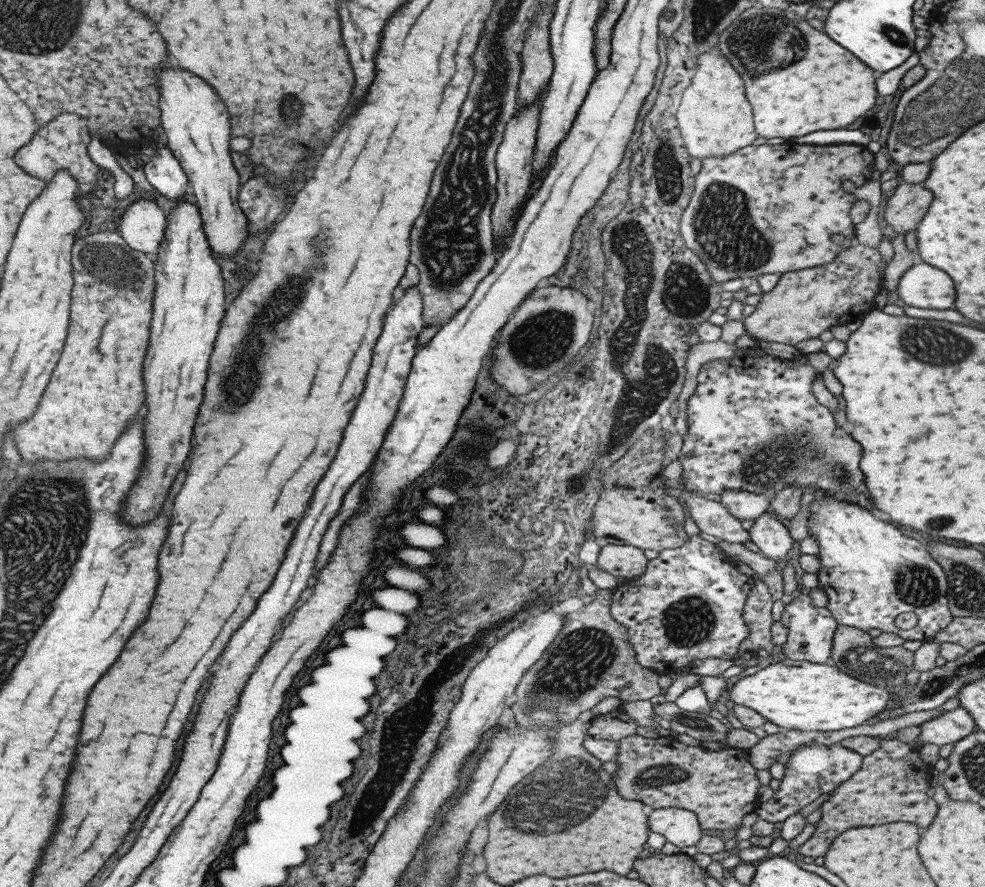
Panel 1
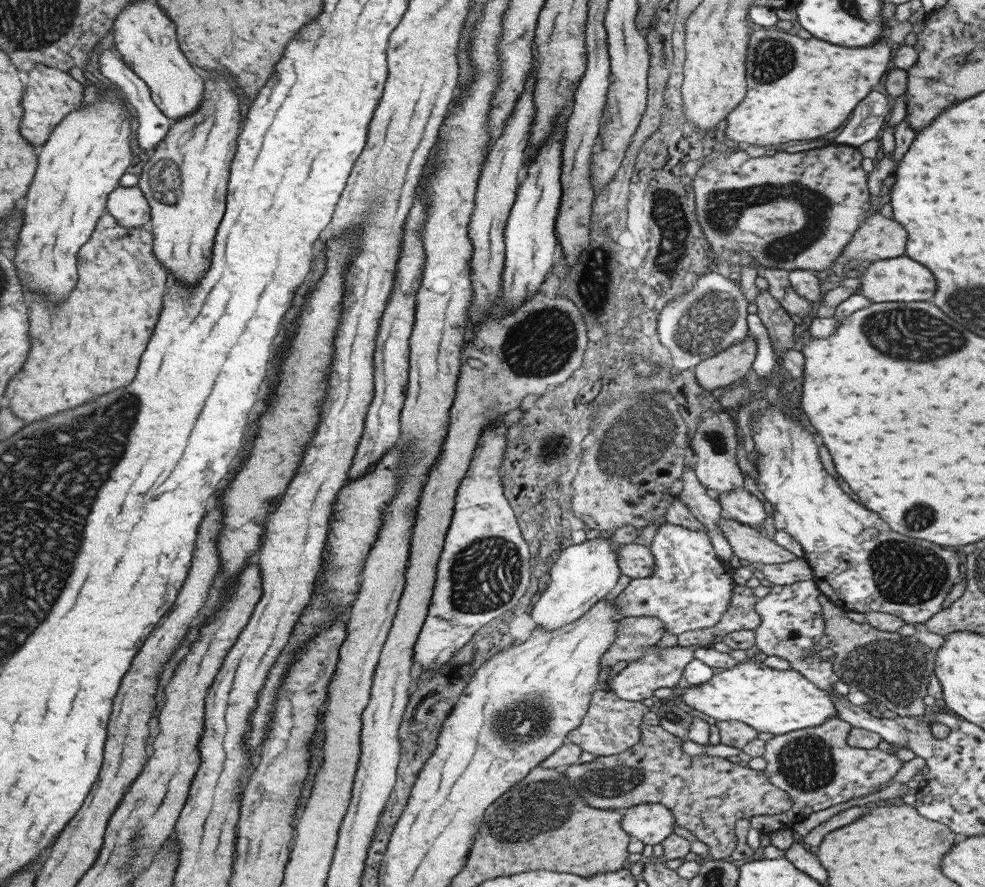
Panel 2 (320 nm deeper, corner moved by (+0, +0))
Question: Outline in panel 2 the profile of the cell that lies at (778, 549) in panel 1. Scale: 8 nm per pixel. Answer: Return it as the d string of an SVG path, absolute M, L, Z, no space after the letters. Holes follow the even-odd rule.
M742 486L728 490L726 493L719 493L716 500L720 504L724 516L759 530L758 525L765 518L763 503Z

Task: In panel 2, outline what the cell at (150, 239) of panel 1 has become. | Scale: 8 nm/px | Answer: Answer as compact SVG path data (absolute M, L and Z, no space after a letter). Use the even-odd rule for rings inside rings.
M120 185L108 198L108 210L121 226L137 228L152 220L152 207L144 191Z

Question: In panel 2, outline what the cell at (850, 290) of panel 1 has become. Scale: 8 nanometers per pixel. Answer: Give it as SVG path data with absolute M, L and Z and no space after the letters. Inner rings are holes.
M747 335L713 357L698 362L693 368L697 384L705 390L712 391L743 378L752 368L755 348L757 345L754 338Z

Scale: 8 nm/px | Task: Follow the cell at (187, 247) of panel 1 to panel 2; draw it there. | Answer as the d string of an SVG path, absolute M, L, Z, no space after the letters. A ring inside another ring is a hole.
M211 72L213 78L205 80L205 102L193 114L175 121L169 134L154 150L140 174L140 188L152 207L152 231L156 236L154 253L175 278L192 287L204 279L211 268L216 236L228 206L228 186L233 175L232 162L236 157L241 135L241 106L235 80Z

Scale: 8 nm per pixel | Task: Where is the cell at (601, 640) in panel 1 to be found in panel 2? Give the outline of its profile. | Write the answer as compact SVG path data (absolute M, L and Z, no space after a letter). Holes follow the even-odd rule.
M620 617L615 629L615 641L601 655L600 668L611 667L621 660L624 664L635 660L664 634L663 622L657 617Z

